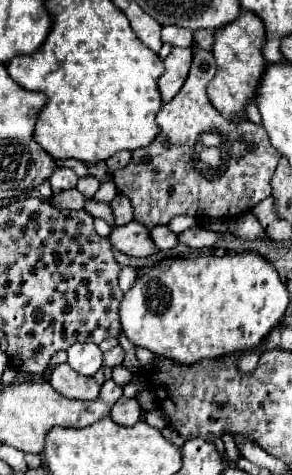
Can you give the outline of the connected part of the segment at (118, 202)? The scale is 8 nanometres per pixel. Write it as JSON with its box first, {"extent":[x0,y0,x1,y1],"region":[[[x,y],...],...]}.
{"extent":[110,193,134,225],"region":[[[120,193],[112,199],[110,207],[112,207],[112,211],[114,211],[114,221],[116,221],[116,225],[126,225],[126,223],[130,223],[130,221],[134,219],[130,201],[128,201],[126,197],[122,197]]]}

